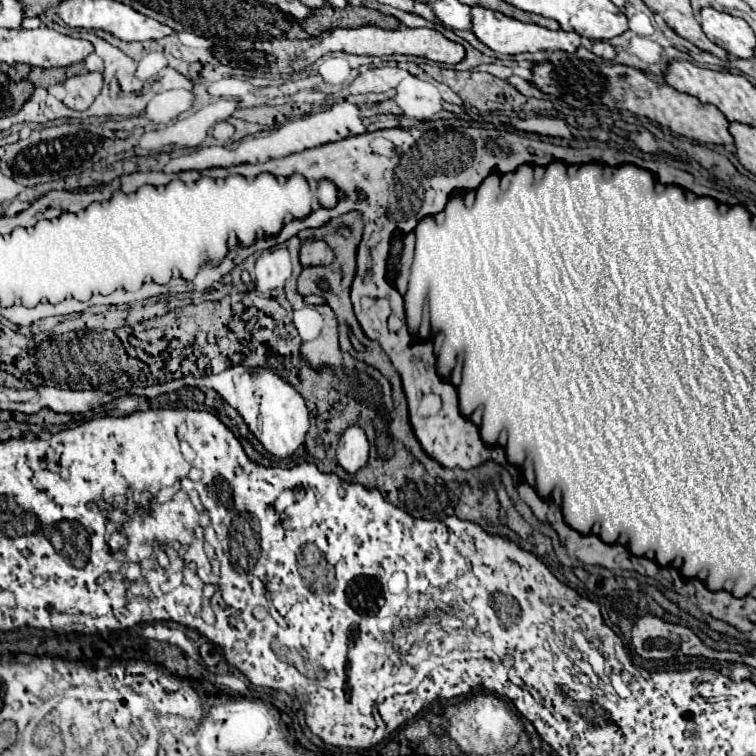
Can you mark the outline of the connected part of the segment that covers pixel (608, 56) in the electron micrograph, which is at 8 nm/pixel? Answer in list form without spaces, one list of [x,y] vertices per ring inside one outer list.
[[[595,40],[595,42],[591,42],[591,50],[597,56],[605,58],[605,60],[613,60],[615,58],[615,48],[607,40]]]

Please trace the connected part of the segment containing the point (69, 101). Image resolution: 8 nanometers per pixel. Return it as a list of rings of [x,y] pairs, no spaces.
[[[85,72],[67,78],[61,86],[67,90],[63,98],[65,106],[69,106],[71,110],[87,110],[93,104],[95,96],[101,92],[103,76],[99,72]]]

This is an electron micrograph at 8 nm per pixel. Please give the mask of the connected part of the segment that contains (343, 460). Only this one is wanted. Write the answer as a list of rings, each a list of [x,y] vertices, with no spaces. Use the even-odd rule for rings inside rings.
[[[349,426],[349,430],[343,432],[339,446],[337,446],[337,462],[347,472],[357,472],[365,466],[369,456],[369,442],[361,426]]]

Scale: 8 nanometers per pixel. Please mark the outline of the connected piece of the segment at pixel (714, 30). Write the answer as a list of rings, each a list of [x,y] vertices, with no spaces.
[[[711,6],[701,10],[701,26],[705,36],[727,50],[735,58],[751,58],[755,50],[755,34],[751,26],[737,16],[719,12]]]

